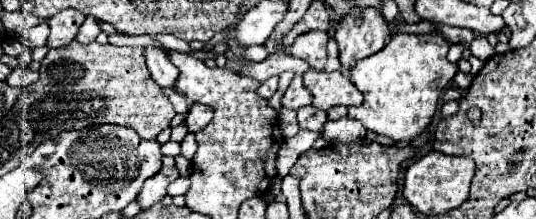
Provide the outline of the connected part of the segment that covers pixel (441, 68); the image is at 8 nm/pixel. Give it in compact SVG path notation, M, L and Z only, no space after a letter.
M401 33L401 35L393 35L391 41L379 53L371 55L369 59L361 59L351 69L351 81L363 93L365 101L359 107L349 107L347 117L361 121L369 131L385 135L393 141L417 139L431 125L433 115L437 111L441 91L453 81L453 77L457 73L457 63L451 63L447 59L447 51L449 51L449 41L441 33L423 33L423 35Z

